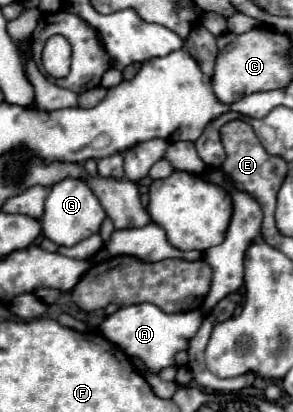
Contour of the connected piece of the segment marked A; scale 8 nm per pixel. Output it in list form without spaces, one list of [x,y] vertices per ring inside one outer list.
[[[140,303],[130,307],[120,307],[116,313],[108,315],[102,325],[100,333],[118,345],[126,355],[138,357],[150,371],[162,371],[174,365],[174,355],[188,347],[188,341],[198,331],[204,315],[200,311],[188,313],[164,313],[160,307],[152,303]]]

